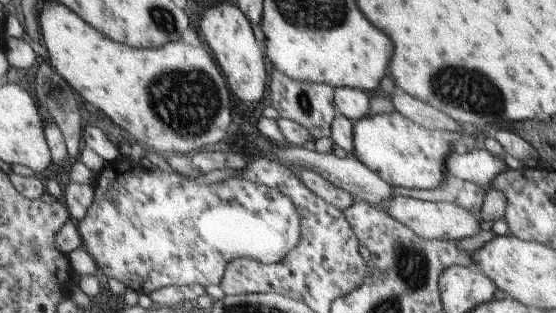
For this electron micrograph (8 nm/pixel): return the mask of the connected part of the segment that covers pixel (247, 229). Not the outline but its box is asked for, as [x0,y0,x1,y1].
[76,158,302,295]

